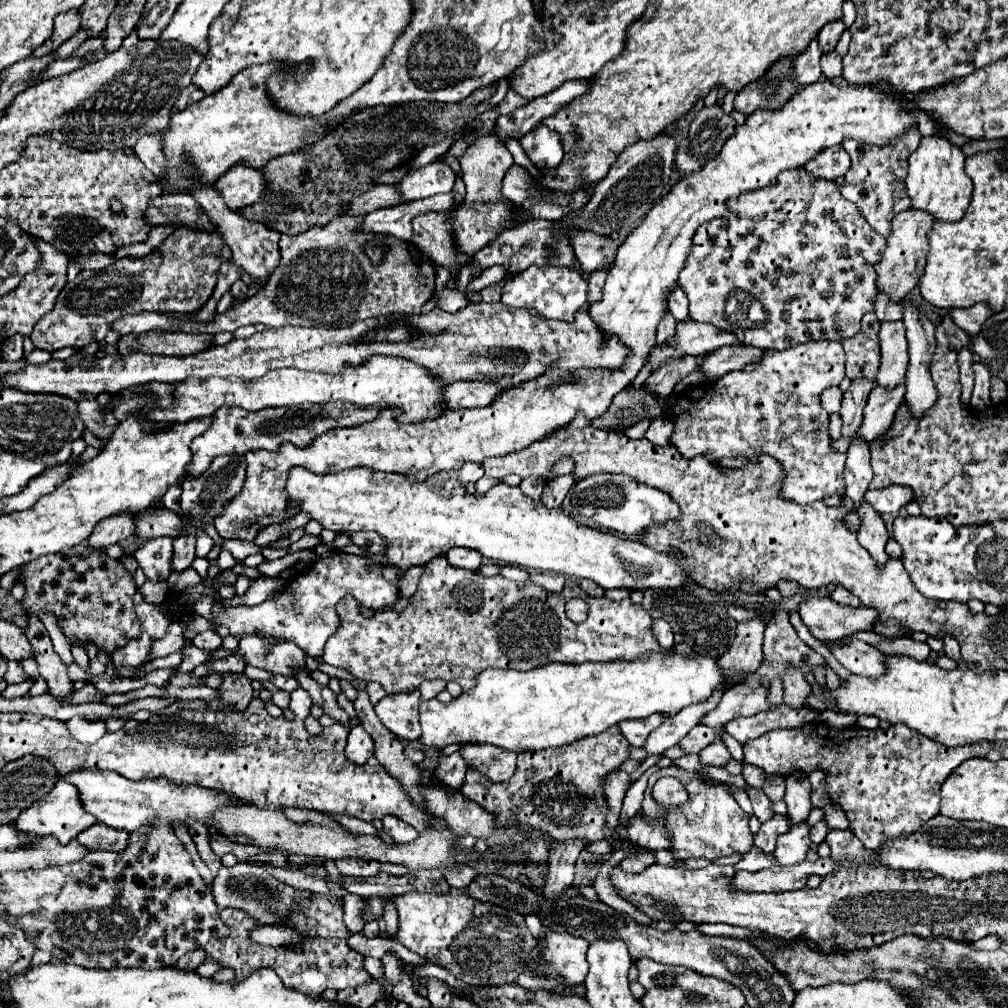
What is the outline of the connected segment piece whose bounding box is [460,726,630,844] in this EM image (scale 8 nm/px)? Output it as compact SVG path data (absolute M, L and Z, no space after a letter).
M616 726L616 728L608 728L606 732L602 732L602 734L598 734L598 736L582 738L582 740L578 740L578 742L574 742L574 744L566 744L566 746L558 746L558 748L546 748L546 750L542 750L542 752L522 752L522 754L518 754L518 768L516 768L514 776L512 776L510 780L502 782L502 784L494 784L494 782L486 780L486 776L482 776L480 772L468 770L468 772L466 772L466 780L464 780L464 784L462 784L460 790L464 792L464 796L466 796L468 800L480 804L484 810L488 810L490 814L494 814L500 824L514 824L514 822L520 822L524 828L538 828L540 832L550 834L554 840L586 840L586 844L592 844L592 842L604 840L606 816L608 816L608 812L610 812L608 798L606 798L606 794L604 794L604 782L602 782L602 778L606 778L610 772L620 770L620 764L626 762L628 756L630 756L630 744L626 744L626 738L622 736L622 732L618 732L618 726Z

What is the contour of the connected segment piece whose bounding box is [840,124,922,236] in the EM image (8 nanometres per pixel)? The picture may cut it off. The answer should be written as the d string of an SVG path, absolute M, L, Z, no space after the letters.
M912 124L898 140L882 146L870 146L865 142L856 140L844 140L842 148L848 152L852 166L844 176L844 186L842 196L850 202L854 202L860 210L862 216L872 224L882 236L890 236L890 222L898 212L904 212L910 208L910 196L906 194L906 174L908 174L908 156L912 150L918 148L920 144L920 132L918 126Z

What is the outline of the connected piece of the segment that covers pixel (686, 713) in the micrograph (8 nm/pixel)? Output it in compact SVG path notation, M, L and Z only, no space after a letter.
M714 692L714 696L710 696L710 700L704 700L702 704L690 704L690 706L682 708L682 712L678 712L676 716L668 718L646 740L644 750L648 752L648 756L662 754L668 748L676 746L698 724L698 720L702 720L702 716L706 712L710 712L710 708L714 708L714 704L718 704L720 698L722 698L722 692Z

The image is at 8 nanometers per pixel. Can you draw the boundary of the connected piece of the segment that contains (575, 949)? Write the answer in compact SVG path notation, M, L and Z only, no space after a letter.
M550 932L548 944L542 956L552 964L556 974L566 978L566 982L578 984L578 982L584 982L588 974L586 950L588 950L588 942L584 938L578 938L566 932L562 934Z

